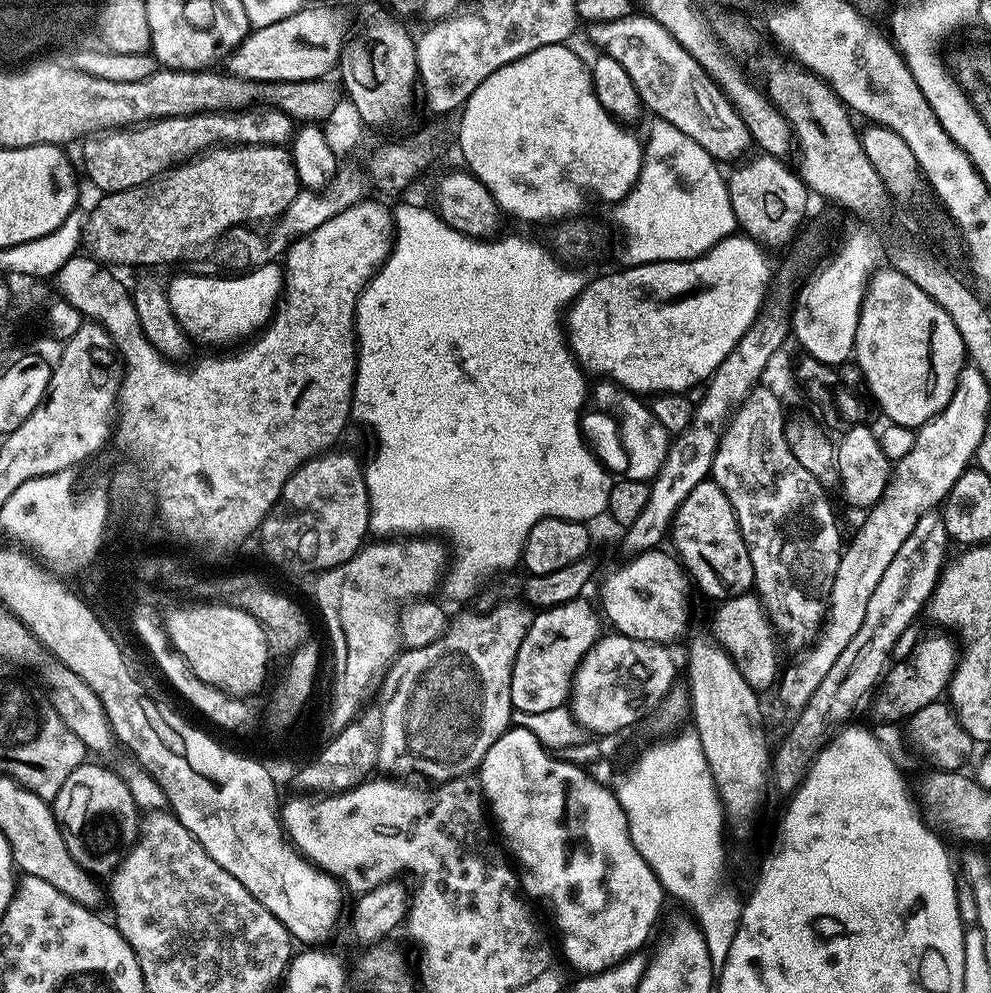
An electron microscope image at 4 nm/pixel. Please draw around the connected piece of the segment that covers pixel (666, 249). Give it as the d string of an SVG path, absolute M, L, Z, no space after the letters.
M653 119L644 142L644 162L643 168L640 171L639 178L636 180L635 186L632 188L632 191L628 193L626 199L619 201L617 203L617 208L615 210L615 218L617 229L620 231L622 237L622 245L620 248L621 259L624 258L623 263L627 267L632 267L634 265L646 265L650 262L656 261L678 261L678 260L692 260L694 257L700 256L704 252L708 252L714 245L719 241L722 241L727 236L731 236L735 233L737 229L737 222L734 218L733 207L730 206L729 190L727 179L723 174L723 171L720 172L719 163L713 158L712 155L708 154L706 150L702 148L695 142L694 139L683 134L680 129L674 127L670 122L666 122L661 119Z

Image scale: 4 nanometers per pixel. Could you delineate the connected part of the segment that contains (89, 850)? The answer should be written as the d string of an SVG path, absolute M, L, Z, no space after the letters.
M85 762L72 771L58 790L54 811L66 850L82 870L97 878L111 877L142 836L142 816L136 813L136 800L127 782L100 764Z

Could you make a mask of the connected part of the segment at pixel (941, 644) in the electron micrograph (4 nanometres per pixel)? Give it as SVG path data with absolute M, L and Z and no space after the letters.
M948 636L924 638L914 646L911 659L893 663L887 669L882 686L888 696L880 700L880 712L888 720L911 718L922 706L930 706L949 691L958 665L958 646Z

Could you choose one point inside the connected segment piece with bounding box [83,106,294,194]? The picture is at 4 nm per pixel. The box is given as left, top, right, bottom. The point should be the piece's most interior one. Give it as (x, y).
(119, 159)

